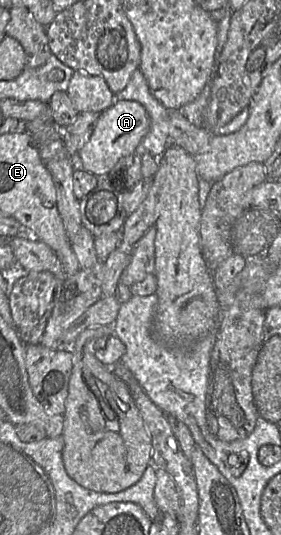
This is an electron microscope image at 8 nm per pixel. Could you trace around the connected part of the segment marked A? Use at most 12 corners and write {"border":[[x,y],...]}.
{"border":[[116,100],[81,149],[97,177],[136,150],[149,128],[142,104]]}

